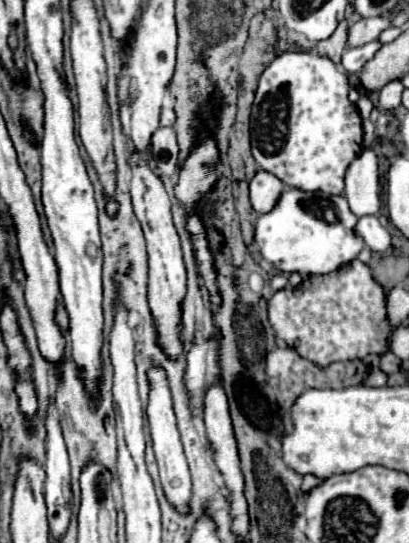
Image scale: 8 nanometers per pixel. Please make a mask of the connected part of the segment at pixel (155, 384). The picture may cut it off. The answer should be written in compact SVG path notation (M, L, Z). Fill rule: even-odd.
M149 366L147 370L147 380L149 380L149 402L147 402L147 422L149 422L149 432L153 440L153 450L157 456L157 466L159 466L159 476L161 476L161 486L165 490L167 500L179 510L187 512L187 502L191 498L191 476L187 468L187 460L183 454L183 446L179 440L179 430L175 424L175 412L173 412L173 400L171 400L171 390L169 390L169 380L167 374L161 366Z

